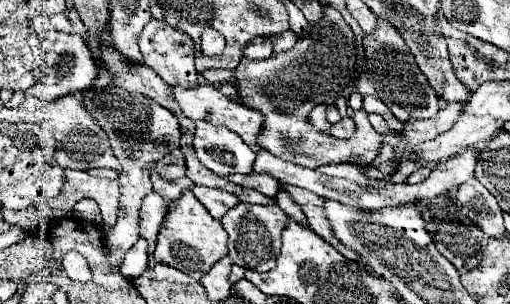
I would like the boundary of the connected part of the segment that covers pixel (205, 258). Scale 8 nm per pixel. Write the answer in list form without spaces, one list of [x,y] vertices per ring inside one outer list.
[[[184,190],[180,200],[170,204],[166,220],[158,234],[154,258],[162,264],[170,264],[184,274],[200,280],[220,258],[228,256],[228,234],[222,224],[210,216],[210,212],[194,198],[192,190]]]

